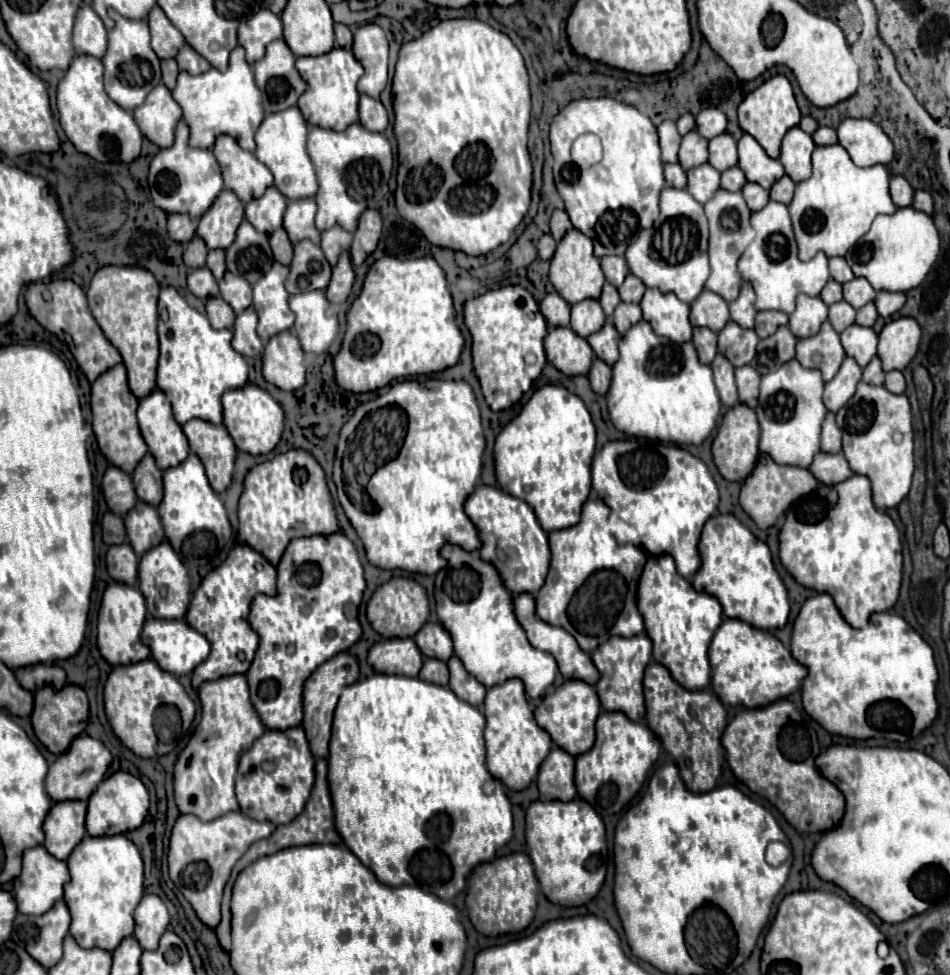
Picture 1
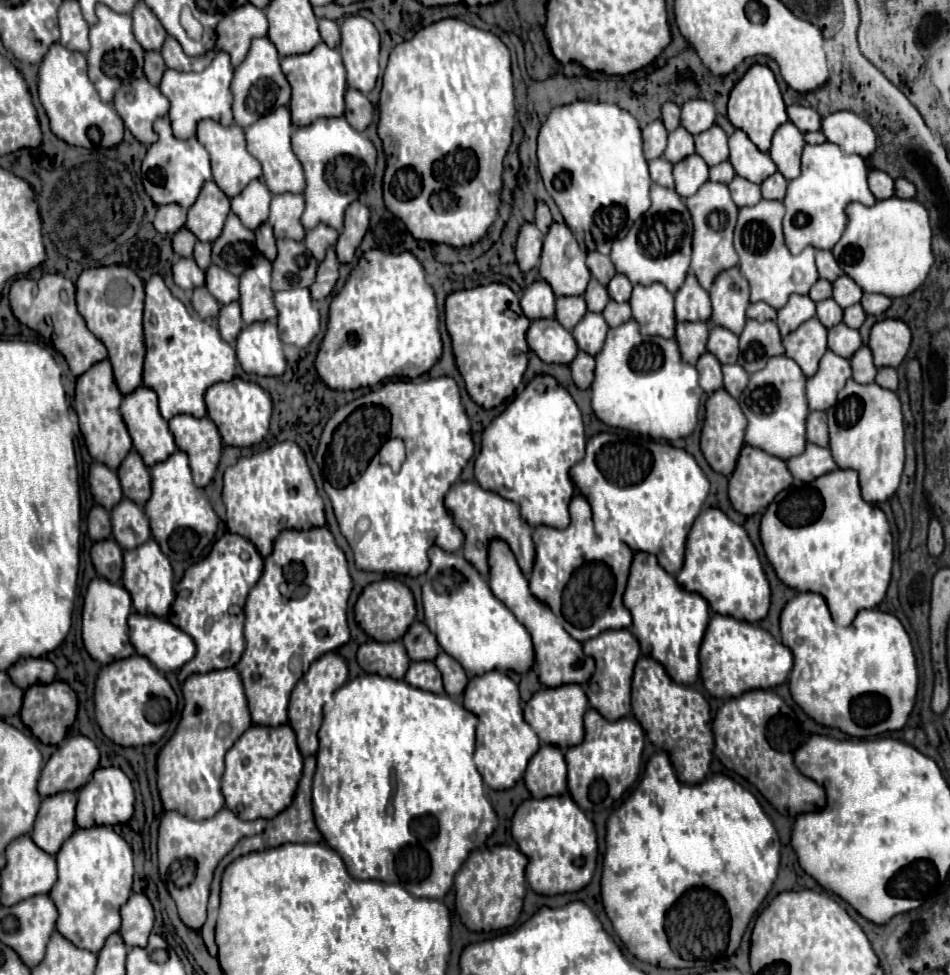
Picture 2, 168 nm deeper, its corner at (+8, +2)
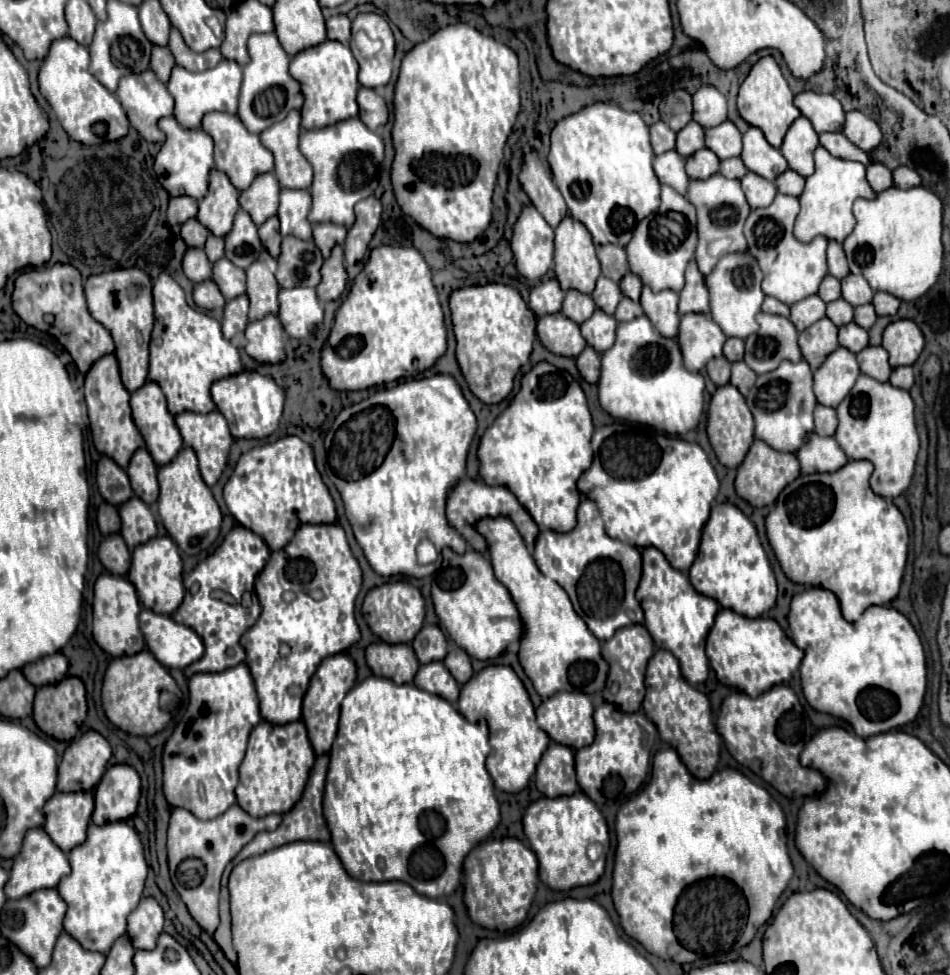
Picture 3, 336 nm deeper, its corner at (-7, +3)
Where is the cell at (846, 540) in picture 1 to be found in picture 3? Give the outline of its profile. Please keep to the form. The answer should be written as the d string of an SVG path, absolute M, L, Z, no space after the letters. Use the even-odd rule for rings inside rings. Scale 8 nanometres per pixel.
M849 460L843 468L829 474L801 474L787 484L771 512L765 518L769 544L791 582L821 586L831 590L841 604L843 618L847 622L859 620L859 616L875 604L889 604L897 594L907 562L909 530L899 508L869 488L869 476L873 464L869 460Z

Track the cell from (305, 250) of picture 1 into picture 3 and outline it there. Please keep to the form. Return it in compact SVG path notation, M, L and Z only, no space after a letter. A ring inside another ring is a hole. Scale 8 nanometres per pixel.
M285 236L281 242L281 254L277 258L275 278L281 288L311 286L319 284L319 270L323 266L323 256L315 248L313 240L299 240L295 236Z

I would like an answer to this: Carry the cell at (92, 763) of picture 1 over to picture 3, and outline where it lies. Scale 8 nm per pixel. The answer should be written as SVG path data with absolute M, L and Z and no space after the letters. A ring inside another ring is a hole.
M95 730L83 732L63 752L59 764L57 790L59 792L93 790L95 784L101 780L109 758L111 758L109 742Z

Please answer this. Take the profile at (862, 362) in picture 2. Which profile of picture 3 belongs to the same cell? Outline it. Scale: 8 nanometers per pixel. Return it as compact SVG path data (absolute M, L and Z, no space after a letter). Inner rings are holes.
M867 346L857 354L857 362L863 374L879 380L889 382L891 366L887 362L887 350L883 346Z

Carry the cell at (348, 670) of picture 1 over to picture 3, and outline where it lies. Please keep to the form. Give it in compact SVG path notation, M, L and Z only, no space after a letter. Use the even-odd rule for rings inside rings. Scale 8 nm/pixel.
M335 654L329 656L327 660L323 660L323 664L319 664L315 676L309 682L309 688L303 696L303 724L309 732L309 740L313 744L315 754L327 754L331 750L331 744L335 740L337 734L337 722L339 722L339 706L341 700L345 698L345 694L353 688L355 684L355 664L347 654Z

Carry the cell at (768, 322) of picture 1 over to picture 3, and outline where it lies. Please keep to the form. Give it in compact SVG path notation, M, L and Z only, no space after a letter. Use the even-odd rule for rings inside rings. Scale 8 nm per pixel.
M765 296L765 300L763 300L763 308L761 308L763 312L767 312L767 314L779 314L779 316L789 316L789 306L787 304L783 304L781 300L777 300L777 298L771 298L771 296Z

